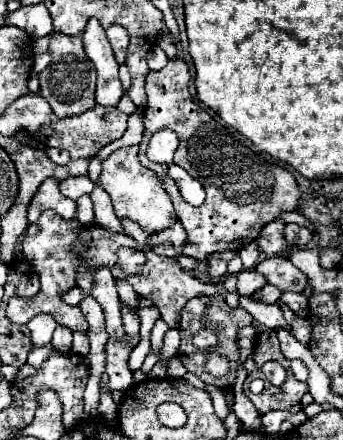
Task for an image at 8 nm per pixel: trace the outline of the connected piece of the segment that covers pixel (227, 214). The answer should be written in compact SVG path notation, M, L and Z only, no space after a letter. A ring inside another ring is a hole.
M170 59L168 65L160 71L150 71L146 77L146 93L148 93L148 103L144 107L144 137L140 143L140 163L146 165L148 169L156 171L158 175L162 175L164 179L164 187L174 203L176 215L180 219L180 223L184 225L184 229L188 231L188 245L184 247L184 255L190 257L198 257L204 259L210 253L216 251L224 251L224 249L234 249L234 247L244 247L248 243L252 243L258 233L262 231L262 227L270 221L274 221L280 211L296 211L298 209L298 199L300 199L300 191L296 185L296 179L292 173L288 173L284 167L276 165L272 157L268 157L266 153L258 151L246 137L242 137L238 131L234 131L228 125L220 125L220 121L214 121L190 95L188 89L190 83L190 69L182 59ZM160 129L170 129L178 135L180 145L174 153L174 163L180 165L182 169L186 169L194 179L198 179L204 189L206 189L206 201L200 207L192 207L188 205L182 195L178 185L174 183L174 179L170 179L168 173L168 165L158 165L152 163L146 157L146 147L150 137L160 131Z

